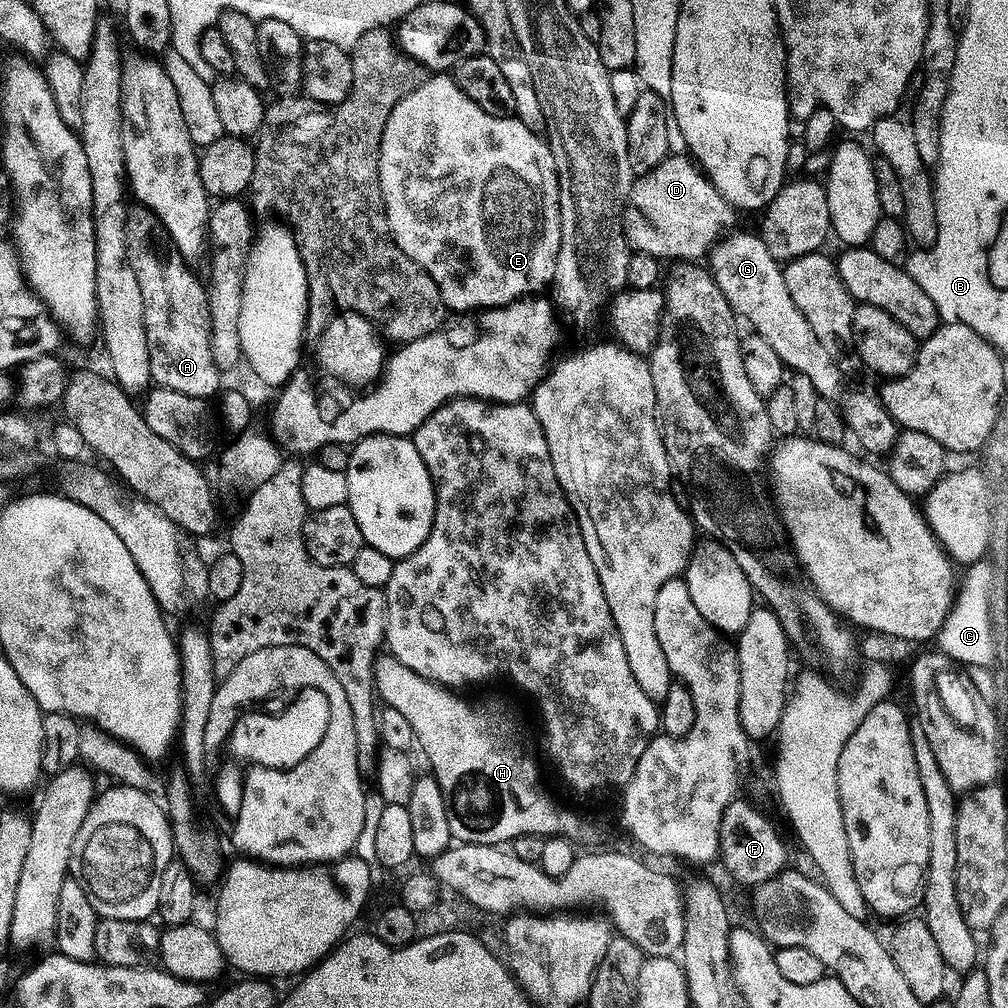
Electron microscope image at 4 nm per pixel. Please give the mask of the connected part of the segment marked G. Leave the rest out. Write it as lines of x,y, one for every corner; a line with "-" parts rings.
736,230
725,235
724,239
710,253
710,261
712,260
710,271
716,277
716,285
720,287
722,294
726,294
726,302
730,302
737,317
743,323
745,320
752,327
749,329
755,335
766,338
766,342
770,342
770,346
774,346
778,358
782,358
785,369
792,371
793,368
796,376
810,378
810,382
814,382
814,390
818,390
821,400
839,401
839,396
844,392
846,377
834,362
834,358
830,358
830,350
826,350
826,346
822,346
818,334
814,334
814,330
810,330
810,322
804,317
802,310
798,310
794,298
790,298
790,286
786,286
781,261
776,260
774,254
770,254
770,250
766,250
763,235
751,236
748,232
740,231

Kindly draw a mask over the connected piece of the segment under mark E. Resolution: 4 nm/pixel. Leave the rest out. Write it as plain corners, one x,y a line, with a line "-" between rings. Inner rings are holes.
429,75
421,88
414,90
414,94
410,94
402,102
398,102
398,110
390,114
390,122
386,122
386,134
382,134
380,181
392,235
406,254
406,258
418,262
438,282
449,313
471,314
486,308
505,308
507,304
514,304
517,300
532,298
543,293
540,291
547,284
549,287
555,281
558,254
562,246
562,210
560,179
554,154
547,139
525,128
520,119
486,114
478,103
472,101
460,89
451,75

